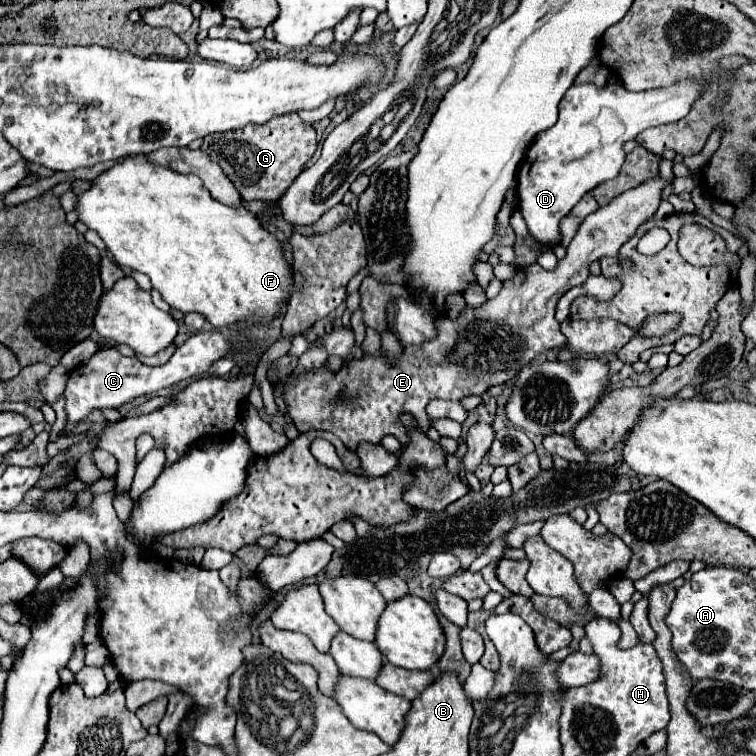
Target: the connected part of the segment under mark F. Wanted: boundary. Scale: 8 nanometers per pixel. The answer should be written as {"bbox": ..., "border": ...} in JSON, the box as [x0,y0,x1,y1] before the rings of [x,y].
{"bbox":[75,154,293,328],"border":[[[145,154],[129,156],[101,172],[91,182],[91,188],[77,196],[75,214],[89,230],[101,236],[121,268],[147,274],[153,288],[171,308],[183,314],[199,312],[217,328],[231,328],[241,320],[247,324],[269,322],[277,314],[279,304],[289,300],[293,288],[291,266],[283,258],[277,238],[259,224],[255,214],[247,208],[235,212],[235,208],[219,204],[197,176],[153,164]]]}

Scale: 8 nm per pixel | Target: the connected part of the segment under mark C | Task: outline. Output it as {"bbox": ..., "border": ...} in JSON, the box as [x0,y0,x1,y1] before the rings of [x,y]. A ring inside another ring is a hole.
{"bbox":[65,332,231,432],"border":[[[201,332],[185,340],[183,346],[175,350],[171,360],[163,366],[147,366],[139,362],[137,358],[127,358],[115,348],[97,350],[85,364],[73,368],[67,388],[65,388],[65,412],[67,422],[65,430],[69,432],[75,424],[83,422],[93,410],[105,410],[105,408],[121,408],[127,402],[133,402],[139,396],[153,394],[161,388],[169,388],[181,380],[205,374],[211,366],[211,362],[225,358],[231,350],[231,344],[219,334],[219,332]]]}

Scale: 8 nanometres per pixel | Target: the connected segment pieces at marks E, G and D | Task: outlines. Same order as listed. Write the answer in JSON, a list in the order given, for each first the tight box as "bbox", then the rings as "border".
[{"bbox":[283,176,673,448],"border":[[[657,176],[655,180],[647,180],[617,198],[613,198],[607,206],[601,206],[593,214],[589,214],[575,238],[567,246],[567,256],[559,260],[557,268],[553,272],[543,270],[539,264],[531,264],[527,268],[519,268],[513,278],[503,282],[503,290],[497,294],[497,298],[487,300],[479,308],[465,308],[457,320],[449,320],[447,316],[441,316],[437,320],[437,338],[431,340],[429,344],[421,346],[405,346],[403,354],[399,360],[389,360],[385,358],[375,358],[367,356],[363,360],[353,360],[349,364],[343,364],[343,368],[333,374],[327,370],[327,366],[319,370],[311,370],[301,376],[291,376],[285,380],[285,392],[283,398],[289,408],[289,416],[293,424],[297,426],[299,432],[309,432],[309,430],[327,430],[333,432],[343,440],[347,448],[357,448],[359,442],[373,442],[377,444],[385,434],[393,434],[399,438],[401,444],[407,444],[407,434],[405,428],[399,424],[399,414],[409,412],[415,416],[417,424],[421,430],[427,430],[429,418],[425,414],[425,406],[433,398],[443,398],[443,400],[461,400],[465,396],[481,396],[487,392],[487,388],[495,384],[505,384],[513,380],[521,368],[527,366],[537,354],[553,348],[563,348],[567,344],[565,336],[559,330],[559,322],[555,320],[555,306],[559,298],[571,290],[573,286],[581,284],[589,276],[589,264],[593,260],[599,260],[601,256],[617,256],[619,248],[623,242],[627,242],[643,224],[647,218],[653,216],[653,212],[659,208],[661,202],[661,192],[667,184],[673,184],[673,180],[665,180]]]},{"bbox":[201,114,317,202],"border":[[[291,114],[269,120],[263,126],[247,124],[247,128],[205,136],[201,150],[223,168],[245,202],[277,202],[301,174],[303,164],[315,154],[317,138],[311,124],[305,124],[297,114]]]},{"bbox":[518,78,705,246],"border":[[[693,78],[645,92],[629,92],[623,86],[571,86],[559,104],[559,120],[535,138],[518,171],[519,210],[531,236],[541,244],[559,246],[563,242],[561,220],[569,210],[599,182],[619,174],[625,160],[623,142],[637,138],[645,128],[671,124],[687,116],[703,88],[705,82]]]}]

